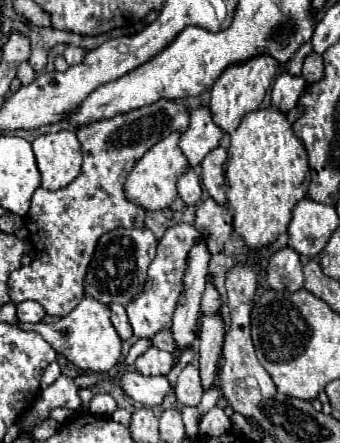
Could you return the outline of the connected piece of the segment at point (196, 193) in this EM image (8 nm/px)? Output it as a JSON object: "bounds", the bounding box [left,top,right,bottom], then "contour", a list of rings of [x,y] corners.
{"bounds":[177,169,201,205],"contour":[[[189,169],[185,175],[179,177],[177,191],[179,191],[179,197],[185,205],[197,205],[201,201],[201,183],[199,183],[199,177],[195,175],[193,169]]]}

